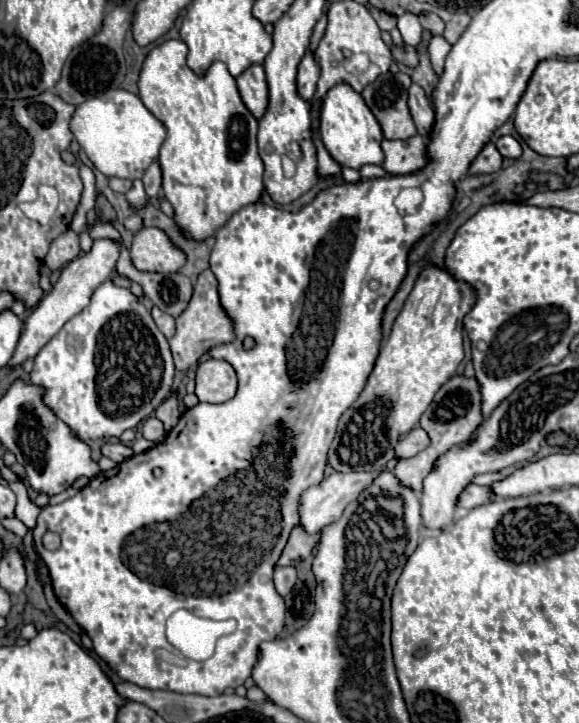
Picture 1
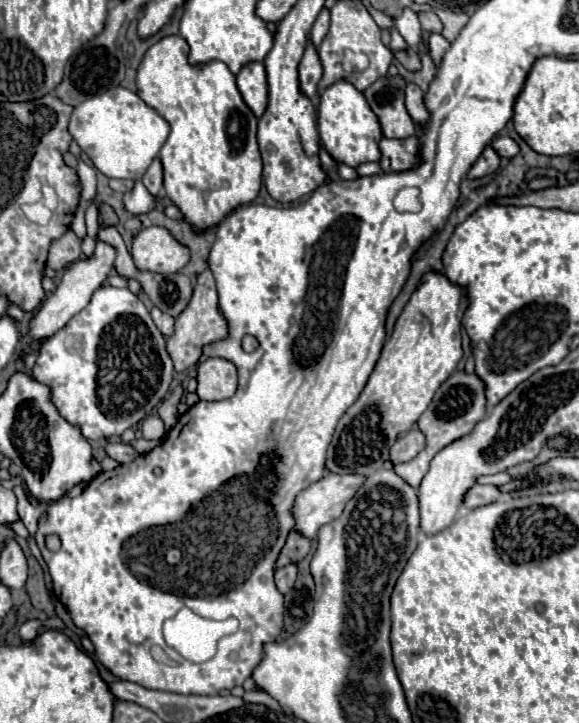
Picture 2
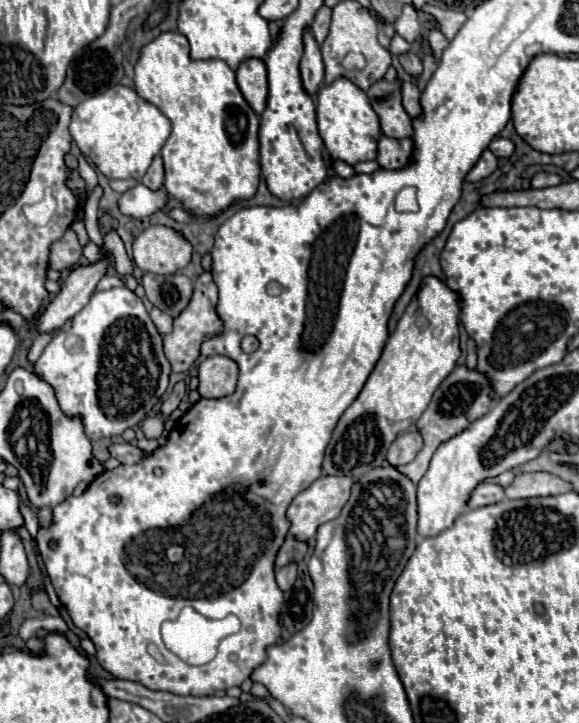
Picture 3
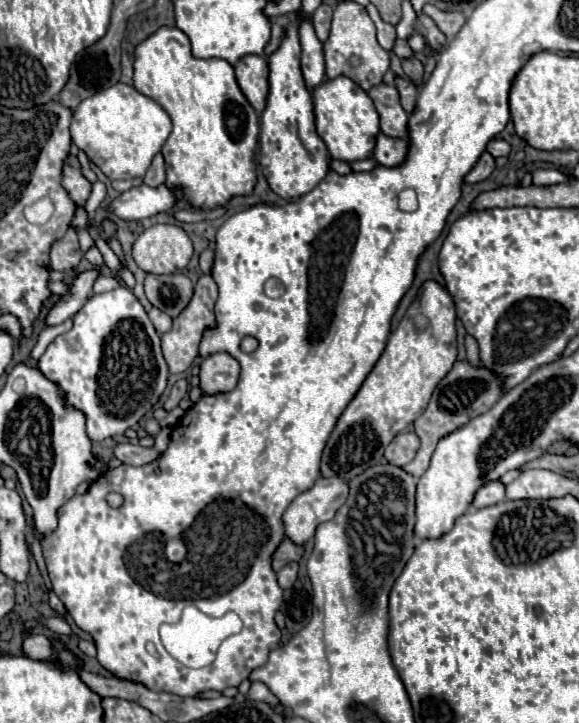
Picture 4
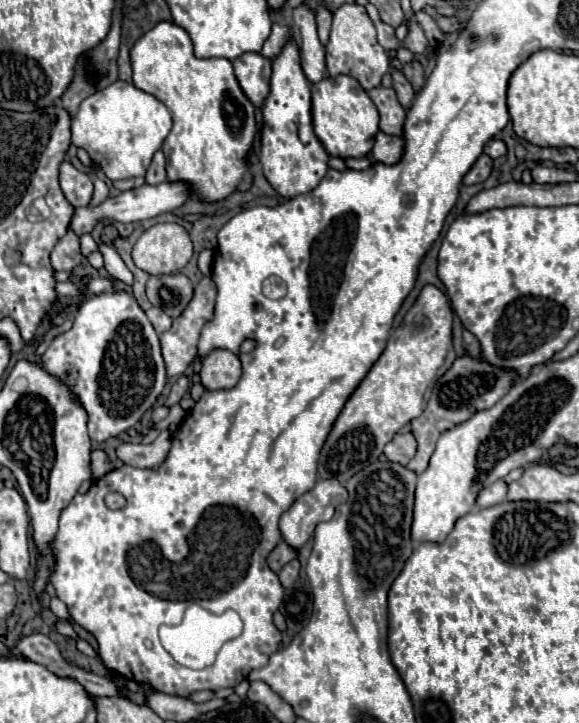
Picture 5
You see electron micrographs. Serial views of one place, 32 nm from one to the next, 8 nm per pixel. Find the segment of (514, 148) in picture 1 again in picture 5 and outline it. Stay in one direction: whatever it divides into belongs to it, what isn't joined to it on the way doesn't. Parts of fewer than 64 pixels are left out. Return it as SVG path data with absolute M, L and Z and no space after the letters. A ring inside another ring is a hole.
M490 140L486 146L484 146L484 152L488 154L488 156L492 156L492 158L500 158L500 156L506 156L506 152L508 152L508 146L504 144L504 140Z

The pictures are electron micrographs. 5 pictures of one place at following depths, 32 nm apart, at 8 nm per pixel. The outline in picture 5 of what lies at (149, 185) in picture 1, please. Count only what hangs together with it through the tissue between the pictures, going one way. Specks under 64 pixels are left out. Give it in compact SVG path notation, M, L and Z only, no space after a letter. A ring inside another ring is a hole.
M156 152L154 160L146 172L146 184L162 184L166 180L166 168L164 168L164 154Z

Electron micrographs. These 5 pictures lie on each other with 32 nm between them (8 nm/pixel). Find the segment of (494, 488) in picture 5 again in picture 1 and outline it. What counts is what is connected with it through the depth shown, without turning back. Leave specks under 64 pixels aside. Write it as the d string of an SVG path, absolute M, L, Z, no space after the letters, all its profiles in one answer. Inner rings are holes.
M470 484L470 486L464 488L464 492L460 494L460 500L458 500L456 506L462 508L462 510L472 510L472 508L476 508L476 506L480 506L480 504L490 502L490 500L494 500L494 496L490 494L488 488Z

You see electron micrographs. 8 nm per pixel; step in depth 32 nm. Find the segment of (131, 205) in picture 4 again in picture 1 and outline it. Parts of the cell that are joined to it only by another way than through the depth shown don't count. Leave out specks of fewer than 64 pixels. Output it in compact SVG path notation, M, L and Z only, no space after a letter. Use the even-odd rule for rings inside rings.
M134 180L132 188L126 192L126 198L128 202L134 206L134 208L142 208L148 200L148 196L144 194L144 188L142 188L142 180Z

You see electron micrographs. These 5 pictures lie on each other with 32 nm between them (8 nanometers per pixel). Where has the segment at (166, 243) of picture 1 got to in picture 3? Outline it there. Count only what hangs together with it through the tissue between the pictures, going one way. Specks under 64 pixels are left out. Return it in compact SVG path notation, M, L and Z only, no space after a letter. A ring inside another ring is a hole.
M150 226L134 240L134 262L142 272L174 274L190 262L192 248L184 236L166 226Z

